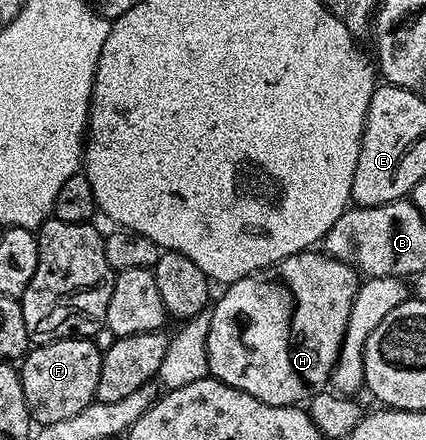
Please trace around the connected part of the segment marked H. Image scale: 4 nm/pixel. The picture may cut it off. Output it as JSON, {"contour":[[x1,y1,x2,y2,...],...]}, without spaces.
{"contour":[[304,251,286,257,262,273,226,286,219,302,217,297,209,309,211,322,207,350,210,376,270,405,299,405,314,393,324,392,343,346,345,327,349,323,349,311,357,288,355,277,356,270,326,253]]}

